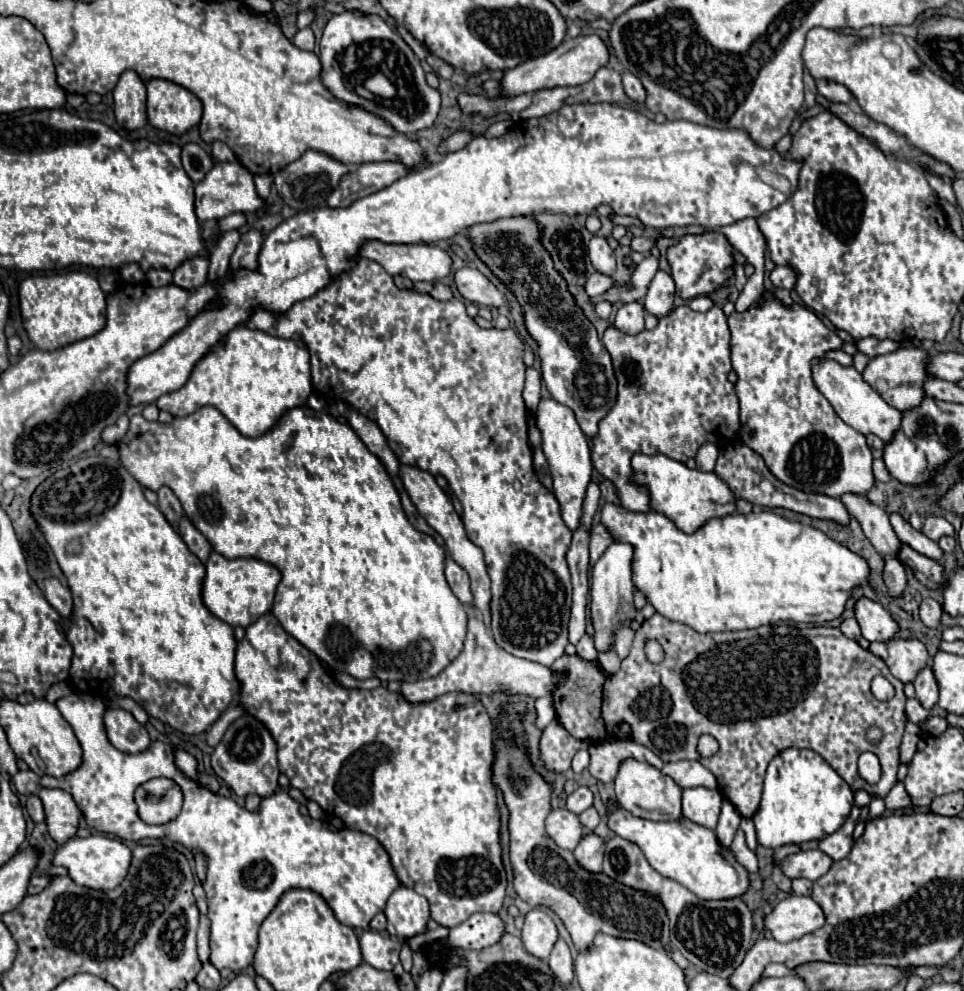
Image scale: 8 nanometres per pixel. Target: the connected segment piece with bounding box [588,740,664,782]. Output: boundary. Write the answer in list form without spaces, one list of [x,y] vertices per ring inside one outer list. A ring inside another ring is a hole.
[[[600,742],[590,746],[590,766],[588,772],[600,782],[612,782],[618,774],[620,762],[636,758],[640,762],[648,762],[654,768],[662,768],[662,760],[642,744],[632,742]]]

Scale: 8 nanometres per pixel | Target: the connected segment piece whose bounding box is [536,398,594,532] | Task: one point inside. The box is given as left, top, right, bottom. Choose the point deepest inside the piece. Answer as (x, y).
(566, 448)

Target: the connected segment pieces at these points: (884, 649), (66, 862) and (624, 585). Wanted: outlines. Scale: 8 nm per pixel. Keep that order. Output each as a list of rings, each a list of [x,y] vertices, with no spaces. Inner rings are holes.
[[[894,638],[888,642],[872,642],[869,646],[870,652],[886,662],[892,676],[900,682],[912,682],[928,664],[928,651],[924,644],[918,640],[904,640]]]
[[[90,836],[90,838],[72,838],[62,844],[54,856],[54,864],[66,866],[70,878],[78,886],[86,886],[92,890],[114,890],[128,874],[128,866],[132,860],[132,850],[118,838],[108,836]]]
[[[614,542],[606,548],[606,552],[598,558],[598,562],[592,568],[590,576],[590,612],[594,622],[594,642],[596,650],[606,650],[614,642],[614,630],[620,626],[620,622],[636,618],[636,616],[652,616],[656,610],[646,604],[644,608],[634,606],[634,582],[632,582],[632,558],[634,558],[634,546],[626,542]]]

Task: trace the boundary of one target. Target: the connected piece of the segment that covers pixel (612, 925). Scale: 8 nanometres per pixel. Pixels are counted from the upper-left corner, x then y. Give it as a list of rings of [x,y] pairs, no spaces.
[[[508,742],[498,744],[494,786],[504,792],[510,810],[510,860],[514,866],[514,888],[518,896],[532,908],[546,906],[556,912],[570,932],[578,952],[588,950],[600,932],[614,938],[632,938],[656,950],[672,950],[672,942],[666,934],[668,914],[664,914],[664,906],[660,906],[656,898],[648,898],[648,894],[640,894],[640,890],[630,886],[620,886],[620,882],[612,882],[604,872],[588,874],[570,850],[556,846],[556,842],[548,838],[544,820],[550,812],[552,788],[534,772],[526,754]]]

